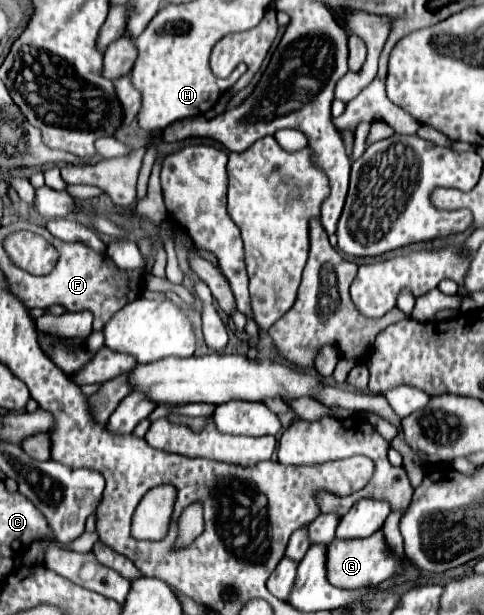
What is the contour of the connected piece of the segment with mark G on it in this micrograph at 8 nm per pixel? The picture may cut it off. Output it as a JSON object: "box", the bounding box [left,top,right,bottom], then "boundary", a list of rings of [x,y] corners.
{"box":[326,530,404,588],"boundary":[[[380,530],[364,540],[332,540],[326,548],[326,578],[336,588],[378,586],[380,582],[402,574],[402,564],[404,560],[396,558],[386,548],[384,534]]]}

